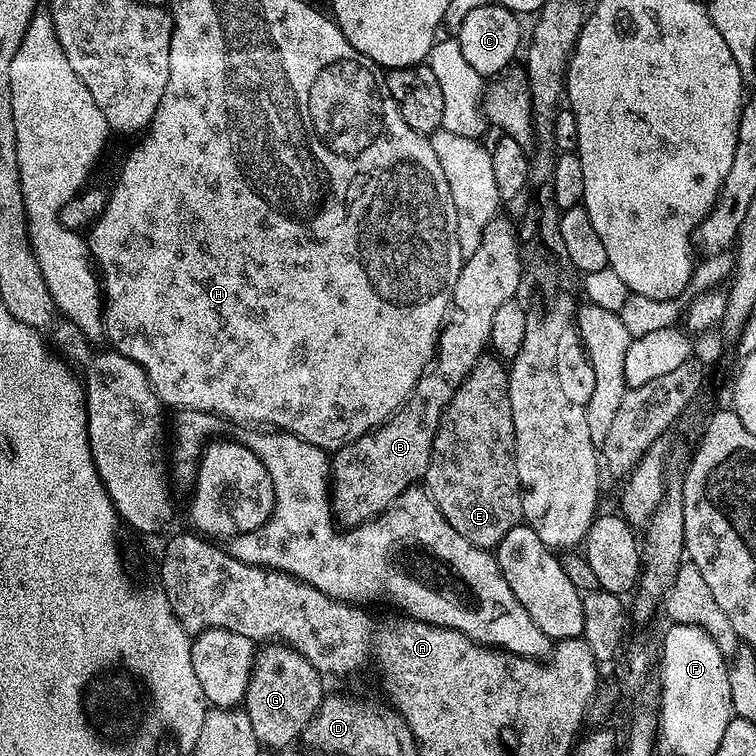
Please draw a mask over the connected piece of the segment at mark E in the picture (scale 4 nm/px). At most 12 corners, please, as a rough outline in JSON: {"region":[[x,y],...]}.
{"region":[[485,354],[434,434],[422,481],[495,549],[523,521],[505,361]]}

